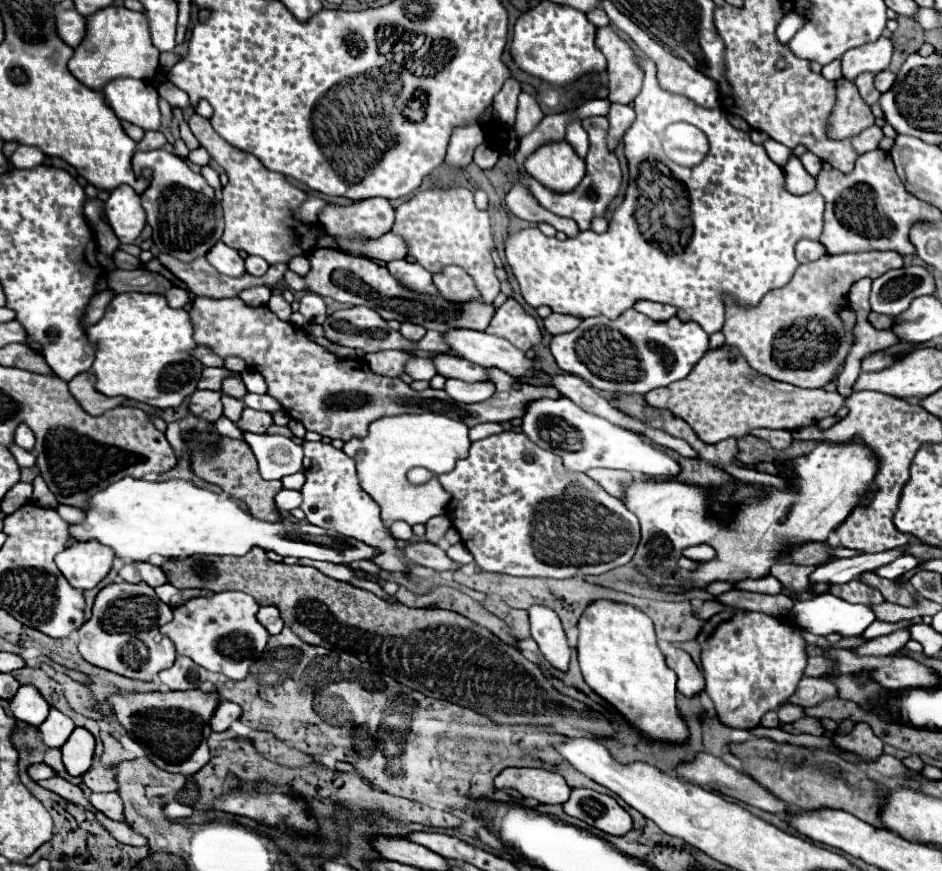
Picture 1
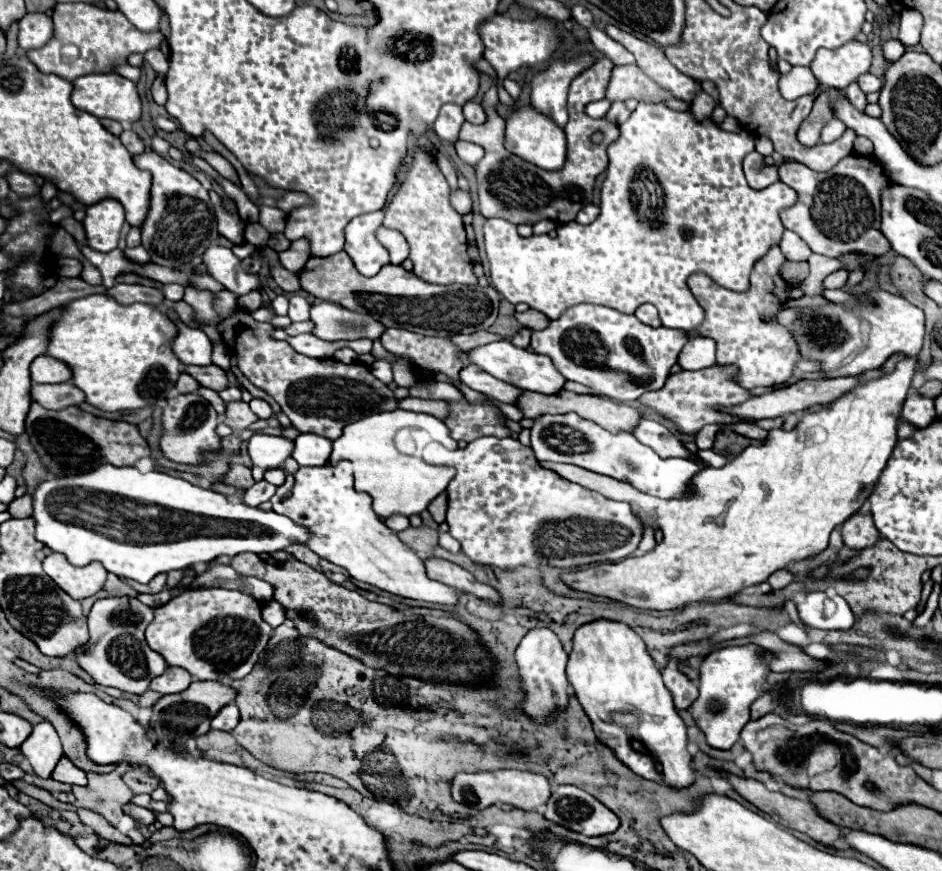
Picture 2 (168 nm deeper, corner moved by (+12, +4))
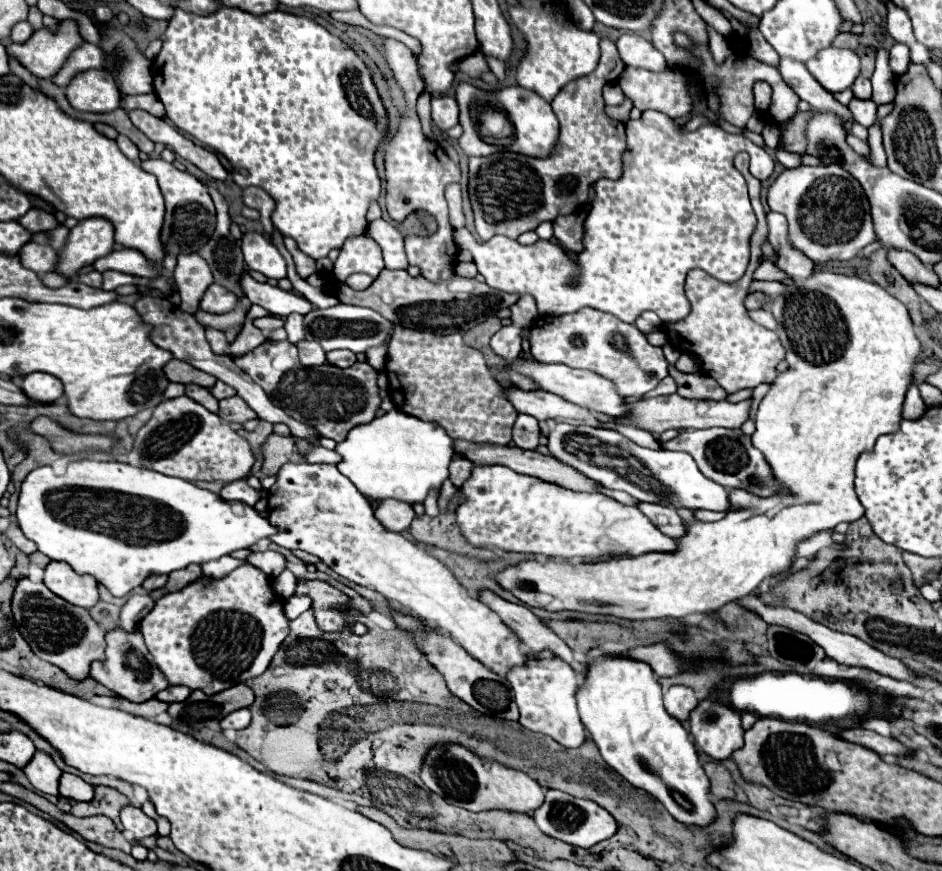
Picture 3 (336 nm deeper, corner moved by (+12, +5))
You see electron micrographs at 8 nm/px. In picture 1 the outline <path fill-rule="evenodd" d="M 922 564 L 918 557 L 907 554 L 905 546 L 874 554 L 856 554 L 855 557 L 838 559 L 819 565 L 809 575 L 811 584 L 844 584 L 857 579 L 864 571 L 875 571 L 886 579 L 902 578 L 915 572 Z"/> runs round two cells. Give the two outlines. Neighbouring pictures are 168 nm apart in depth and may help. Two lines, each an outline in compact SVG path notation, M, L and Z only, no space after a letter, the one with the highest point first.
M905 546L888 549L874 554L856 554L855 557L838 559L819 565L809 575L811 584L828 583L844 584L857 579L864 571L875 571L883 565L907 554Z
M905 554L892 561L892 563L888 563L888 565L880 567L880 569L876 569L875 573L882 578L897 579L902 578L904 574L915 572L915 570L919 569L921 564L921 559L918 559L918 557Z

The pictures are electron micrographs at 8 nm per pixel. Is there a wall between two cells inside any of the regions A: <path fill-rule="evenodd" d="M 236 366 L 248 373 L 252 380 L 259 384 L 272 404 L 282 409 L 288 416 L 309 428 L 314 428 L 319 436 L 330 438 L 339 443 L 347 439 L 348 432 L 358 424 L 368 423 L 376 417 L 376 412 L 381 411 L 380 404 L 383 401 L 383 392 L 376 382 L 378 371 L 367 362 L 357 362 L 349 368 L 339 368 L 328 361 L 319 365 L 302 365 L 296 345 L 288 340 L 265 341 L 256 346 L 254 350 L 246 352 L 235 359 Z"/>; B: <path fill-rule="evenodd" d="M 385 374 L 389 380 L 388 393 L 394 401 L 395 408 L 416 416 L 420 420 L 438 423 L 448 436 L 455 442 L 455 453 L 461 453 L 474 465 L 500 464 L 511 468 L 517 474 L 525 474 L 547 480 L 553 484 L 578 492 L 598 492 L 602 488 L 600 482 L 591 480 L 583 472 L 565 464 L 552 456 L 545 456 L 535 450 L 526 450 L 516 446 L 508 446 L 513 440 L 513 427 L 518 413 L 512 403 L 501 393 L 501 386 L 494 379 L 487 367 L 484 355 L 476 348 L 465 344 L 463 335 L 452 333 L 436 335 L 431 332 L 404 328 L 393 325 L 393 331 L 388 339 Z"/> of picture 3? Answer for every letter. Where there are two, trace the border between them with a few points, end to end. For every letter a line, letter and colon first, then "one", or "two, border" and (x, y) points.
A: one
B: two, border (455, 441), (462, 439), (473, 443), (486, 442), (506, 445)

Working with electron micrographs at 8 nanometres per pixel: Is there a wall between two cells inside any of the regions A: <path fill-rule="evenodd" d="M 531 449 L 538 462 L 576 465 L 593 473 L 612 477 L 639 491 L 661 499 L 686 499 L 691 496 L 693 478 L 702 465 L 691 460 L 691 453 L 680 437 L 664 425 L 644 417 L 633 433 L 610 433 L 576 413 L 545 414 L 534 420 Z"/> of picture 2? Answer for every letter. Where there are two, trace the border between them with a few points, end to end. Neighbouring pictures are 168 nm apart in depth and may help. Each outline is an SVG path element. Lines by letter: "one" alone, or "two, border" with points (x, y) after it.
A: two, border (632, 434), (644, 444), (655, 449), (663, 457), (671, 455), (690, 458)

